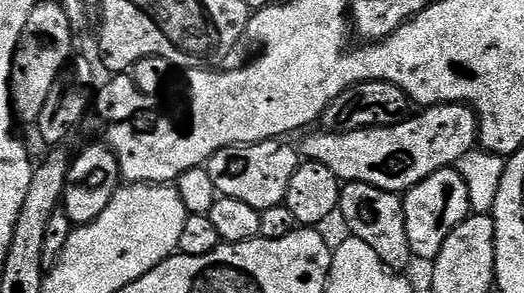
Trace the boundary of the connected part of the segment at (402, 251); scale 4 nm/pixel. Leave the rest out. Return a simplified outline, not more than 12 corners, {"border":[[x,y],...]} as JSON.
{"border":[[346,181],[337,212],[386,267],[413,255],[404,199]]}

